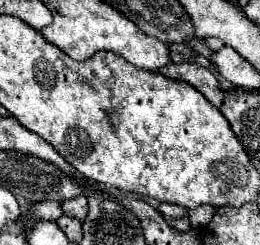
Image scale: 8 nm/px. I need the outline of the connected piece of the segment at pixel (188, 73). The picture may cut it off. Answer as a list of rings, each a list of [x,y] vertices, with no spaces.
[[[182,62],[182,64],[168,64],[168,66],[162,66],[160,74],[168,76],[168,78],[174,78],[174,80],[182,80],[182,82],[188,82],[190,86],[194,86],[200,94],[204,94],[204,98],[214,104],[216,108],[220,108],[220,102],[222,102],[222,88],[216,80],[216,76],[212,74],[212,70],[208,68],[202,68],[198,64],[190,64],[190,62]]]

